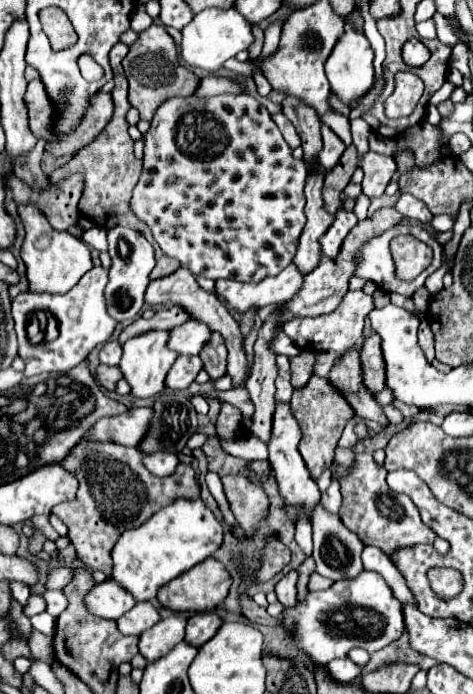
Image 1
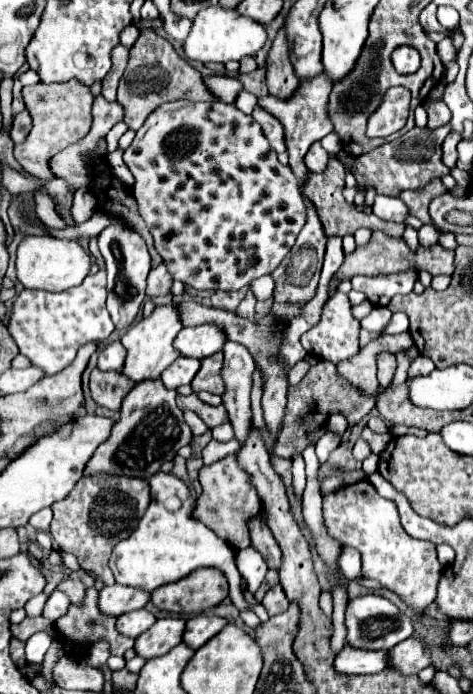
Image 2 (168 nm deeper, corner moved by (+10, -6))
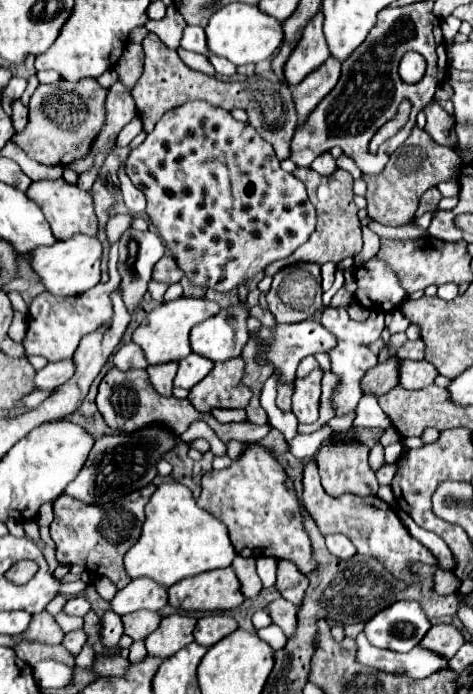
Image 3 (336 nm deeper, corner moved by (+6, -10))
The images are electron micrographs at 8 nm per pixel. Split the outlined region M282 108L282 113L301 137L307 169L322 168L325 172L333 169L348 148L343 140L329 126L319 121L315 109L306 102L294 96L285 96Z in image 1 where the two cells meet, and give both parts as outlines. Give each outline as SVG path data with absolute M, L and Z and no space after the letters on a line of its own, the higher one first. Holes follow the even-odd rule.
M285 96L282 101L282 113L287 116L288 121L297 129L302 141L303 160L308 170L320 168L318 162L319 151L323 148L323 139L320 133L322 122L315 109L308 106L306 102Z
M322 124L320 133L323 139L323 148L319 151L318 162L320 162L320 168L326 172L335 167L348 147L337 134L332 132L329 126Z

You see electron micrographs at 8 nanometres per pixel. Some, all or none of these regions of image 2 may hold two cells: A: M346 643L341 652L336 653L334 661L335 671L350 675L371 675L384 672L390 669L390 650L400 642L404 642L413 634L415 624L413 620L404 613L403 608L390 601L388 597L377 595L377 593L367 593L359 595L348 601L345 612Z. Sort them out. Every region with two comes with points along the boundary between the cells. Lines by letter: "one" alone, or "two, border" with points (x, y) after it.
A: two, border (346, 643), (370, 650), (387, 649), (389, 651)

